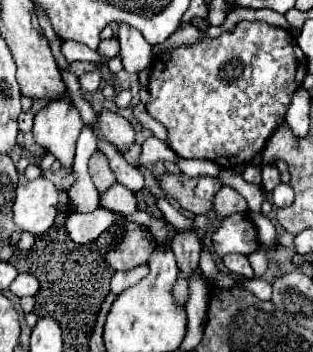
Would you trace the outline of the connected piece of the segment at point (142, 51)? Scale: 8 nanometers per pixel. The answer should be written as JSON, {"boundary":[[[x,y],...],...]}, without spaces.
{"boundary":[[[118,24],[118,42],[120,42],[120,58],[124,70],[130,74],[138,74],[148,68],[152,58],[152,46],[142,38],[138,30],[128,24]]]}

